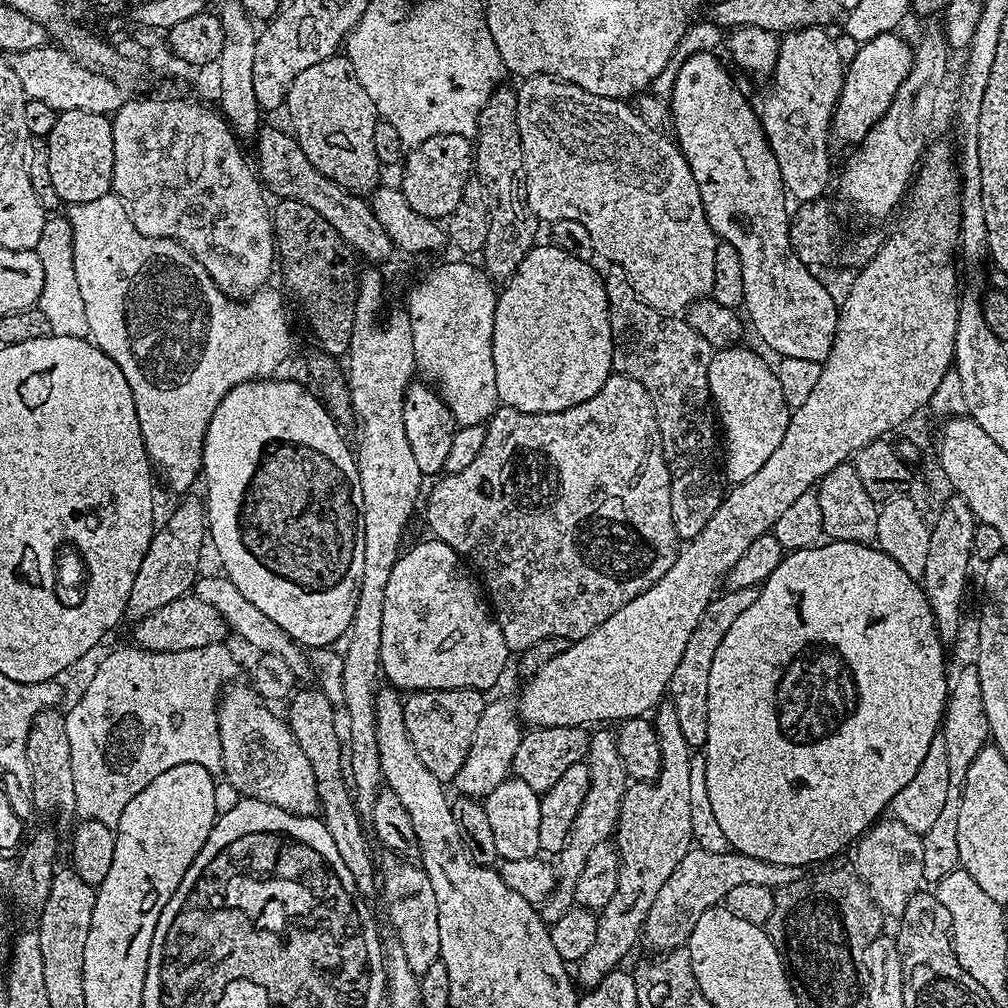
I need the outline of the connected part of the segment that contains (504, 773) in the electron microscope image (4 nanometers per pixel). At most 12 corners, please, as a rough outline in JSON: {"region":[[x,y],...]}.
{"region":[[488,702],[455,776],[483,798],[509,779],[521,737],[517,705]]}

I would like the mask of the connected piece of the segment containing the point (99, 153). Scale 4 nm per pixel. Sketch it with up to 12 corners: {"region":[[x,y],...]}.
{"region":[[66,110],[48,132],[48,180],[65,205],[112,192],[103,112]]}

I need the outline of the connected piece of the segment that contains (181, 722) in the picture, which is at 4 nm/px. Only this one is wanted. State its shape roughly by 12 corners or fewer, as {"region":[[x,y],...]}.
{"region":[[224,644],[110,653],[64,716],[76,812],[219,773]]}

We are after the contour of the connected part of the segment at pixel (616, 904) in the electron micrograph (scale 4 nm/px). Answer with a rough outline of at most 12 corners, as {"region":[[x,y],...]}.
{"region":[[672,703],[655,709],[662,766],[629,783],[617,890],[574,968],[584,990],[624,964],[694,847],[690,762]]}

